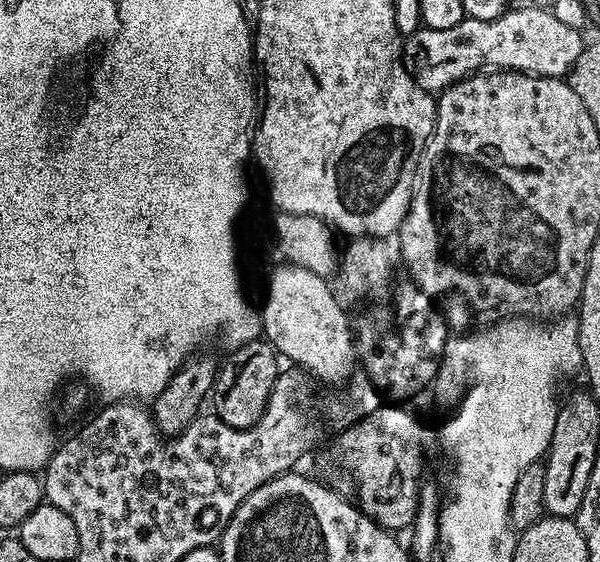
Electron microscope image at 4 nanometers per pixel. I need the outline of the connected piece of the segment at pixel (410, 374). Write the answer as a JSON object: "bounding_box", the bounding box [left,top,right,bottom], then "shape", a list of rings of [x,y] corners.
{"bounding_box":[355,279,451,403],"shape":[[[405,279],[393,293],[393,326],[390,329],[384,329],[377,321],[361,321],[358,325],[356,322],[355,357],[360,372],[361,369],[365,372],[366,379],[385,396],[386,402],[405,403],[408,397],[415,396],[420,389],[428,390],[432,386],[433,378],[437,376],[438,358],[450,336],[451,330],[434,298],[428,297],[412,280]]]}

